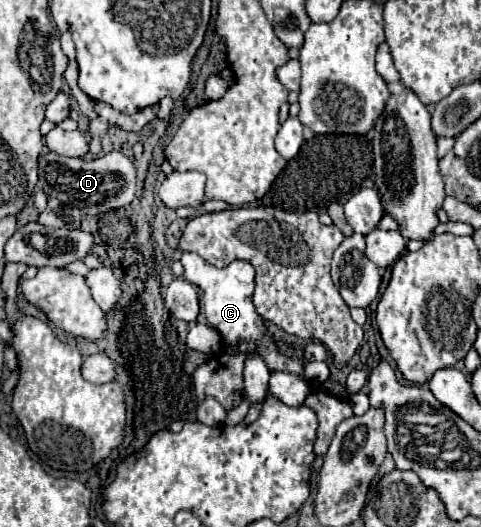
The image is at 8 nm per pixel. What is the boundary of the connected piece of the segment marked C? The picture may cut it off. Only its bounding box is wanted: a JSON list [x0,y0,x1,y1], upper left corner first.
[180,253,304,375]

